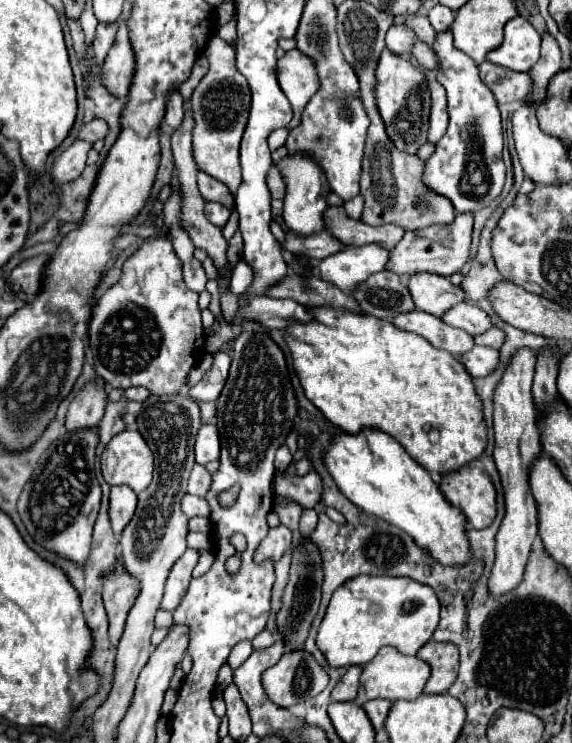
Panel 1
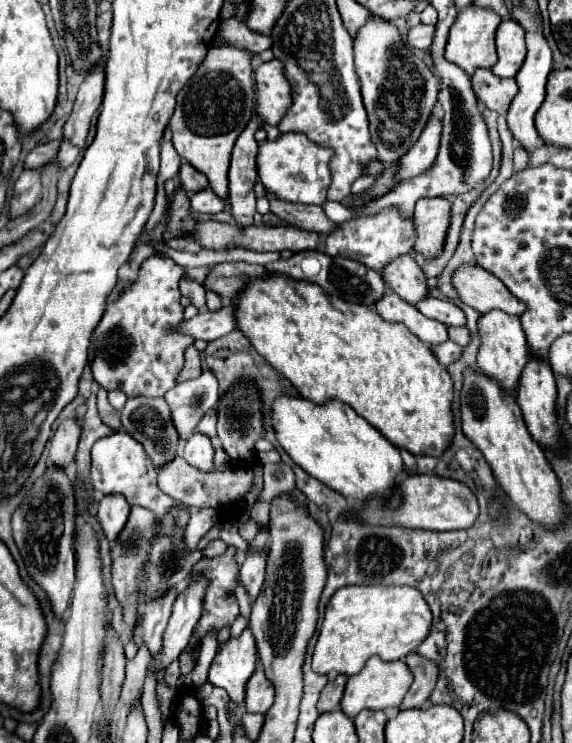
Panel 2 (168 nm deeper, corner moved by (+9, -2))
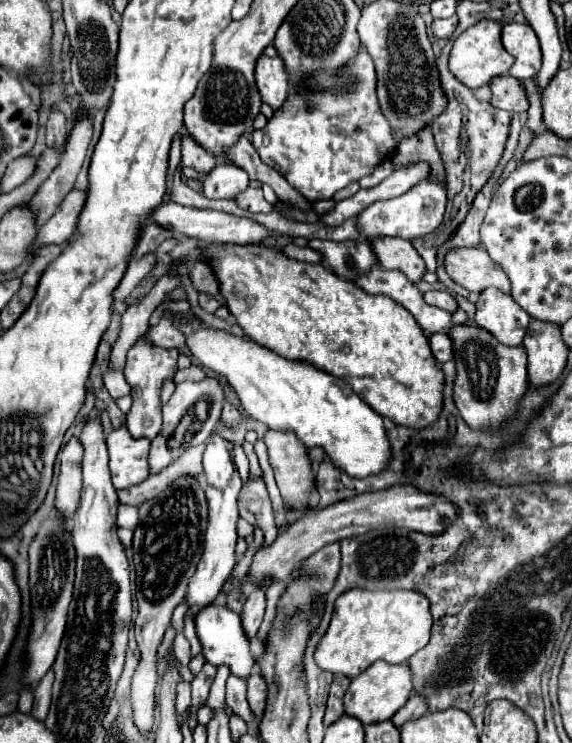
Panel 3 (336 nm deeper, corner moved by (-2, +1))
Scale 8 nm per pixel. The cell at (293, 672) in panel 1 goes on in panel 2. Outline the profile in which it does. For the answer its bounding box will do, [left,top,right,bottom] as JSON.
[244,668,274,712]

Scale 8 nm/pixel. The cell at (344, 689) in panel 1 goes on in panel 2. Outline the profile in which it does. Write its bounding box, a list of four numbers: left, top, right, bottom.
[318,676,346,712]

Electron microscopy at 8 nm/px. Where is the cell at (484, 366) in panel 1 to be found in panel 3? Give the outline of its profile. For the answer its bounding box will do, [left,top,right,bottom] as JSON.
[429,333,453,363]

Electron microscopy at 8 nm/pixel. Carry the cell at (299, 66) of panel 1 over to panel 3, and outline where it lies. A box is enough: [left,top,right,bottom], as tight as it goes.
[255,55,289,111]

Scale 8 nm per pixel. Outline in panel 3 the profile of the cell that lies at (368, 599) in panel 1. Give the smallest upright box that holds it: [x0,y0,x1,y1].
[315,589,431,677]

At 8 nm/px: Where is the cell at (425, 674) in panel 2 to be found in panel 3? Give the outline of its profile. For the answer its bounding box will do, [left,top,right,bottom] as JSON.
[393,695,427,727]

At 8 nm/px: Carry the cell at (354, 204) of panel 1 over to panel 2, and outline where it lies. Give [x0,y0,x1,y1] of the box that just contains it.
[352,176,378,194]

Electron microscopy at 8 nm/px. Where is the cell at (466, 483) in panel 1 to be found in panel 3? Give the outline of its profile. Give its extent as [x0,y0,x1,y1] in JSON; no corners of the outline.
[249,485,459,581]

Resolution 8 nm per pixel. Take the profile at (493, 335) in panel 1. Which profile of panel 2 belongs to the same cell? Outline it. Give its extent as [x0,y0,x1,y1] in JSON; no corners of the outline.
[448,326,470,346]

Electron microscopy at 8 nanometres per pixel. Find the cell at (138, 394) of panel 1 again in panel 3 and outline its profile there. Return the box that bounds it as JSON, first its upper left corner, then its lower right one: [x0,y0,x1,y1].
[103,369,131,399]

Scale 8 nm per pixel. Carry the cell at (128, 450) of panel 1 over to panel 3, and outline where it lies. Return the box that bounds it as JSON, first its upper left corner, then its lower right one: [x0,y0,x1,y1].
[107,427,151,489]

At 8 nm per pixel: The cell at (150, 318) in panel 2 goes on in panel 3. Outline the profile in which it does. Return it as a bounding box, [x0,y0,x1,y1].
[123,337,179,439]

